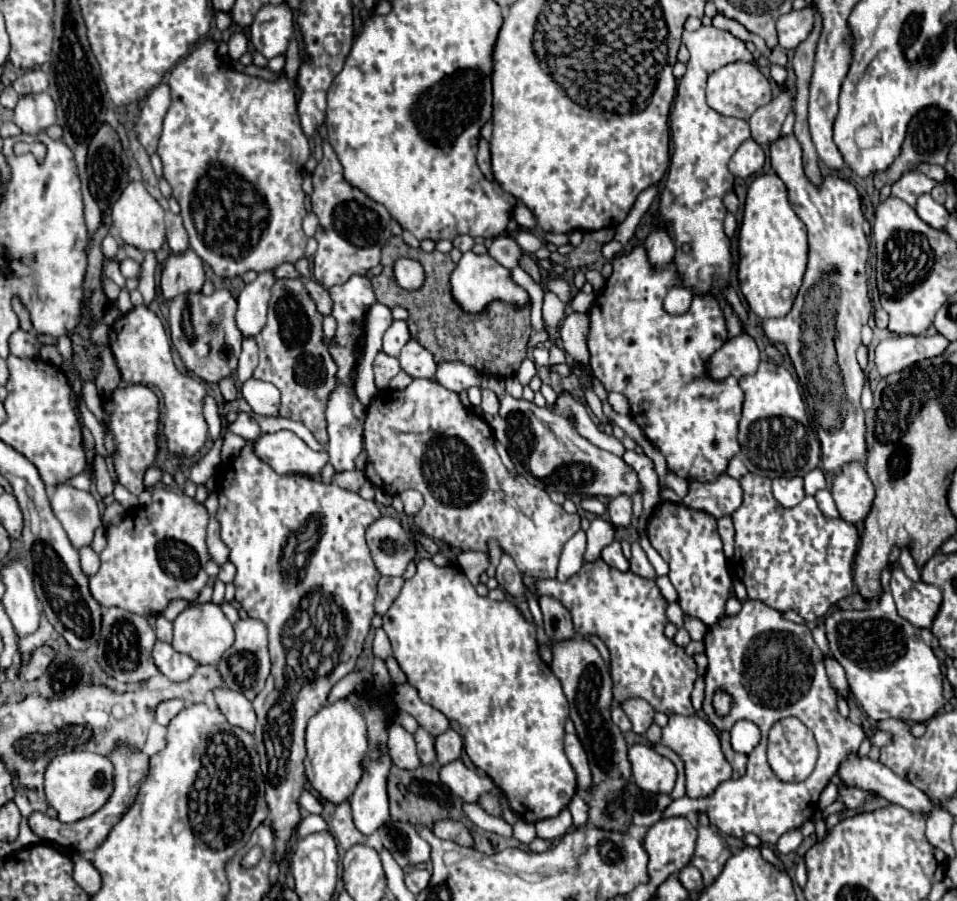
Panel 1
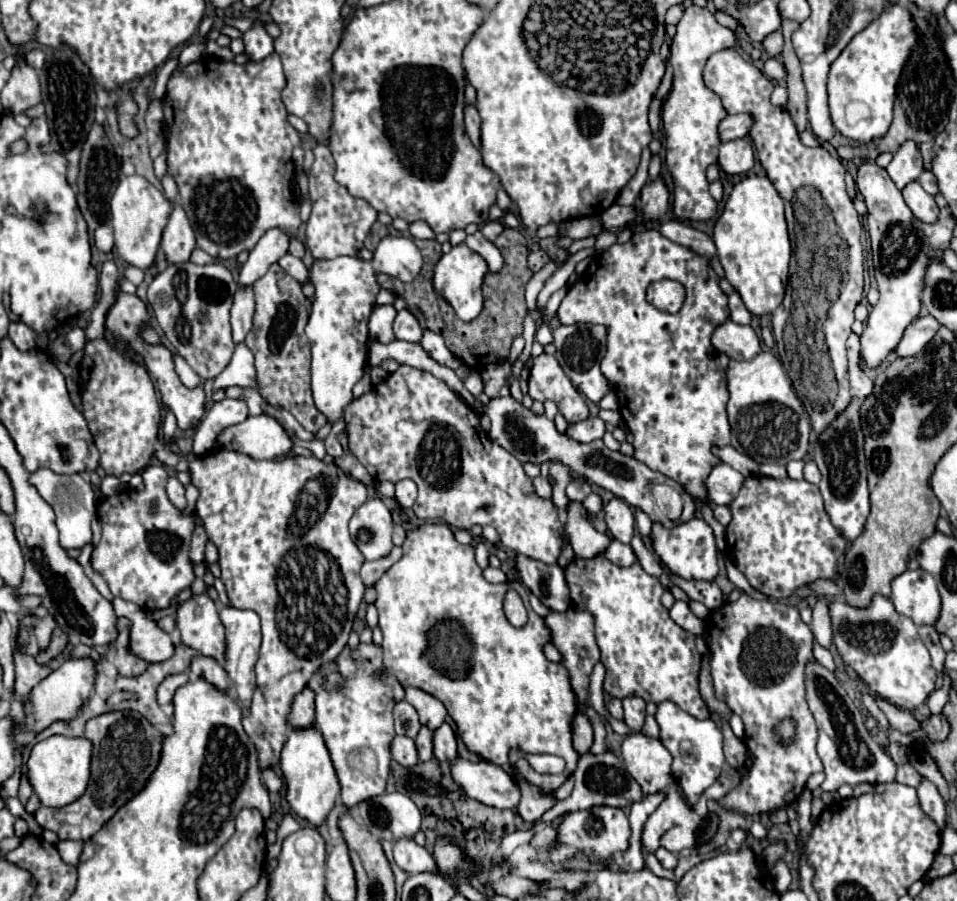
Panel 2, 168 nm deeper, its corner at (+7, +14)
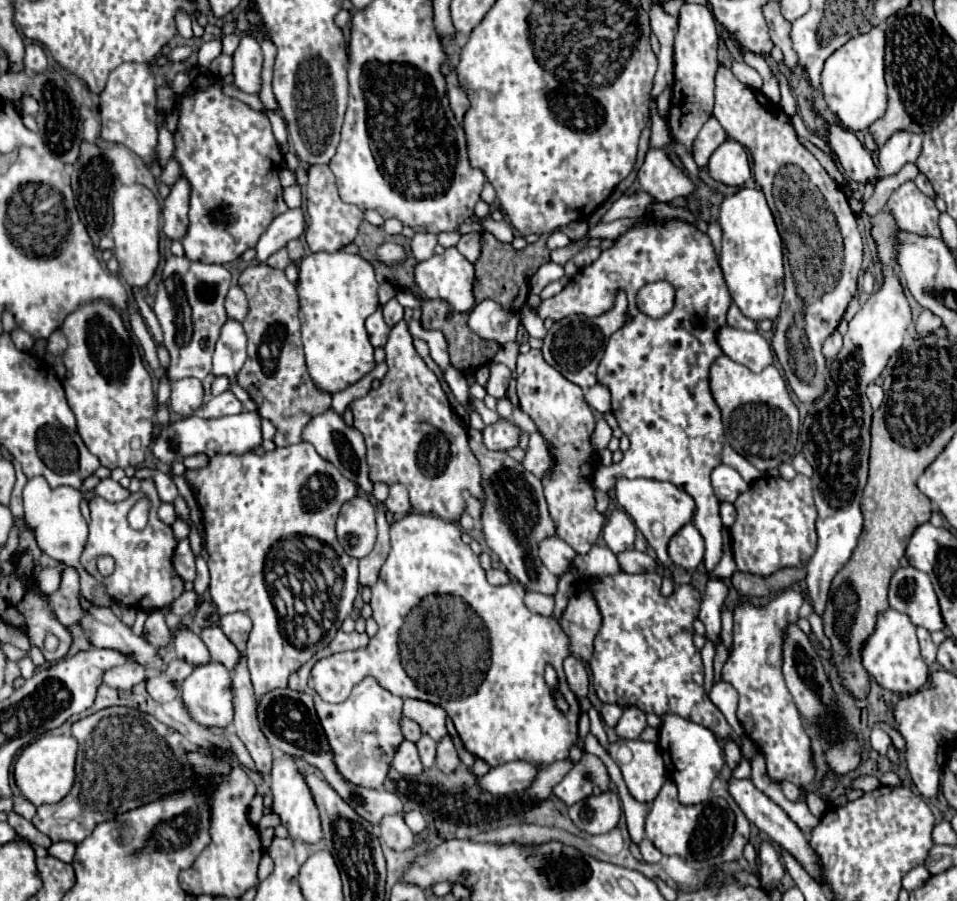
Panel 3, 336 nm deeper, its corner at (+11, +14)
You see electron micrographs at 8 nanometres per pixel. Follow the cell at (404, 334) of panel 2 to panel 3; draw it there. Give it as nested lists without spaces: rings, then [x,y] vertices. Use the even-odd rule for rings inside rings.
[[[391,299],[391,301],[387,301],[387,303],[383,305],[383,319],[385,319],[385,323],[387,323],[389,327],[403,319],[403,307],[399,305],[397,299]]]

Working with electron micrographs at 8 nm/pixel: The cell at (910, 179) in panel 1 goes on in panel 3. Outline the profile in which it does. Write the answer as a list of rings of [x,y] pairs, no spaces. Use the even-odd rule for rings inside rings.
[[[895,131],[891,139],[879,149],[879,175],[895,175],[905,163],[917,161],[921,153],[921,143],[923,135],[919,133]]]

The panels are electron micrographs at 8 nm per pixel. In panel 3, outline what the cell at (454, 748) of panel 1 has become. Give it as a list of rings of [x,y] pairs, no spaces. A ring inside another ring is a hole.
[[[449,735],[443,741],[439,741],[439,745],[437,745],[437,761],[435,761],[435,765],[443,773],[453,773],[457,769],[457,765],[459,765],[459,757],[457,757],[457,751],[455,751]]]

